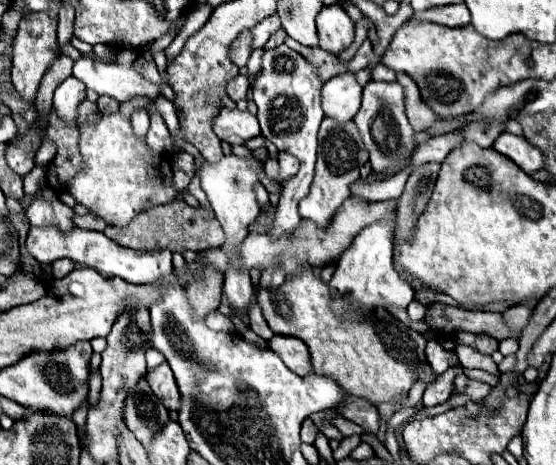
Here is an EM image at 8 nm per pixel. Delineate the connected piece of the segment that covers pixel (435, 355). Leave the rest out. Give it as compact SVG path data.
M430 340L426 344L426 358L428 358L428 364L430 364L432 372L434 374L442 374L442 372L446 372L454 364L456 354L444 350L438 340Z

